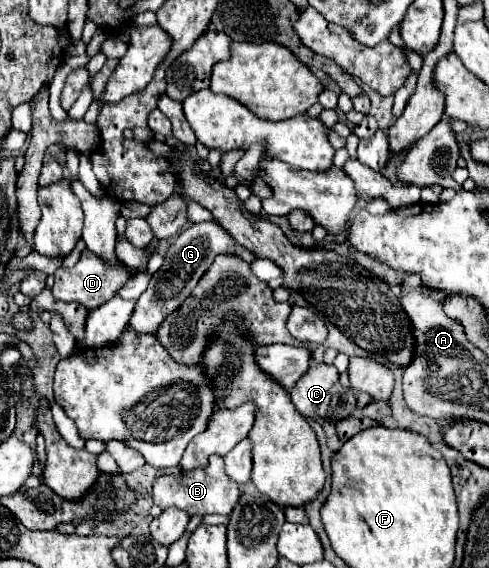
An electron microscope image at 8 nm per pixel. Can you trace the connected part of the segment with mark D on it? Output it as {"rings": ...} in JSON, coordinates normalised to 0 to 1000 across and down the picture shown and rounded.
{"rings":[[[172,438],[160,463],[147,470],[147,474],[119,474],[115,484],[110,484],[110,505],[106,505],[106,519],[119,526],[119,530],[155,530],[155,533],[168,533],[180,548],[213,537],[217,530],[225,530],[237,516],[241,505],[249,505],[262,491],[270,488],[270,481],[258,474],[258,470],[237,470],[237,474],[225,474],[221,463],[213,463],[213,456],[204,456],[204,449],[192,449],[188,442]]]}

